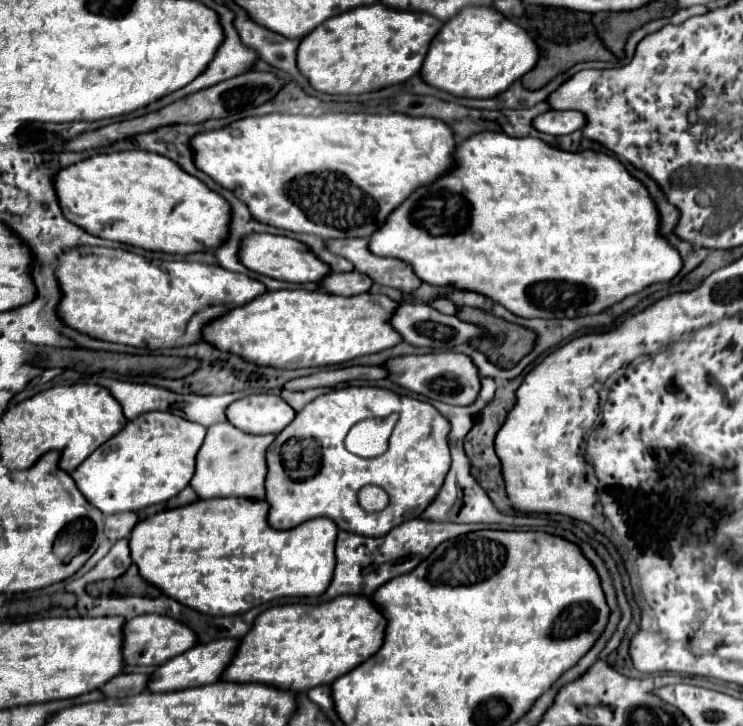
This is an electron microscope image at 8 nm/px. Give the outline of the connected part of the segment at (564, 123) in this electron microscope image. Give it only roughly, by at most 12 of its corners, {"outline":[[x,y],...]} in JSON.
{"outline":[[547,110],[533,120],[535,130],[553,136],[585,126],[575,110]]}

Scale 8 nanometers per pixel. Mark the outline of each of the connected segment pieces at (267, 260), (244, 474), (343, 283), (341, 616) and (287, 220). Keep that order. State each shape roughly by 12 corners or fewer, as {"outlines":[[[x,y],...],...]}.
{"outlines":[[[249,234],[239,260],[257,274],[319,282],[329,266],[303,242]],[[207,428],[191,488],[199,498],[265,498],[273,434]],[[357,270],[329,272],[321,290],[339,296],[367,292],[373,280]],[[367,596],[261,612],[223,682],[307,692],[377,652]],[[267,114],[191,140],[257,222],[369,238],[455,138],[405,114]]]}

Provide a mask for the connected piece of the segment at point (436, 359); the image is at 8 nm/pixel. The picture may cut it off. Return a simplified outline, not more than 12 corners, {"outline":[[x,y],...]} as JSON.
{"outline":[[459,352],[389,358],[389,380],[445,404],[473,404],[481,380]]}

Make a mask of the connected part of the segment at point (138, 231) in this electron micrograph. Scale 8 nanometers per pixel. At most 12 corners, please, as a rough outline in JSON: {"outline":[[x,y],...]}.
{"outline":[[155,152],[59,170],[61,212],[93,236],[215,250],[229,206]]}

